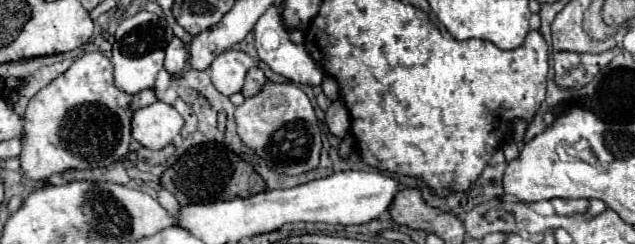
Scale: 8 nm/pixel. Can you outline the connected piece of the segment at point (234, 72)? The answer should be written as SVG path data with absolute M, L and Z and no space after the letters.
M227 50L213 60L209 70L211 70L211 80L215 82L215 88L221 94L231 96L235 92L241 92L245 84L245 74L255 66L257 66L257 60L251 58L249 54Z

